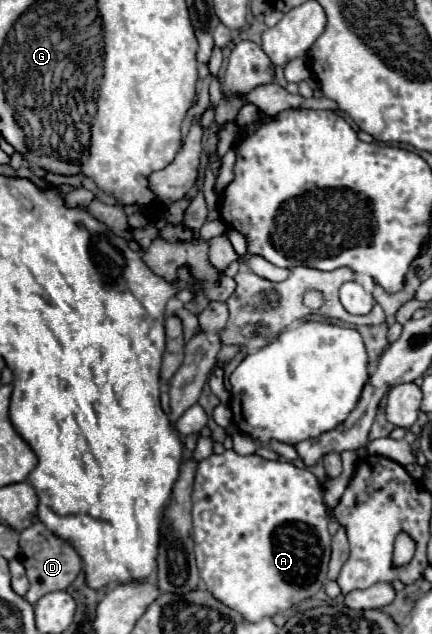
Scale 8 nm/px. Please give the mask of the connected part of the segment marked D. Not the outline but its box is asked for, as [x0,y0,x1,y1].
[19,522,81,604]

